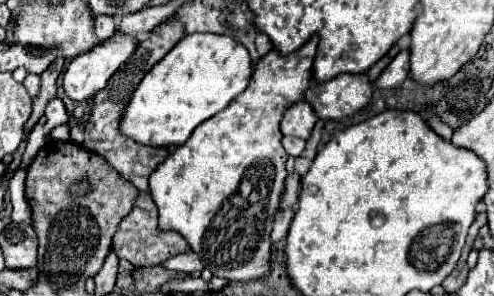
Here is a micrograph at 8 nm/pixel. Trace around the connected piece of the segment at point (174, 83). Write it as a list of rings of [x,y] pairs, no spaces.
[[[185,35],[141,79],[141,83],[133,91],[127,107],[123,109],[123,113],[119,117],[119,131],[125,137],[129,137],[141,145],[165,147],[165,149],[169,149],[171,145],[183,145],[199,123],[203,123],[205,119],[223,111],[231,103],[233,97],[237,97],[239,93],[243,93],[247,89],[251,71],[253,69],[251,69],[249,53],[239,41],[235,41],[227,35]]]

